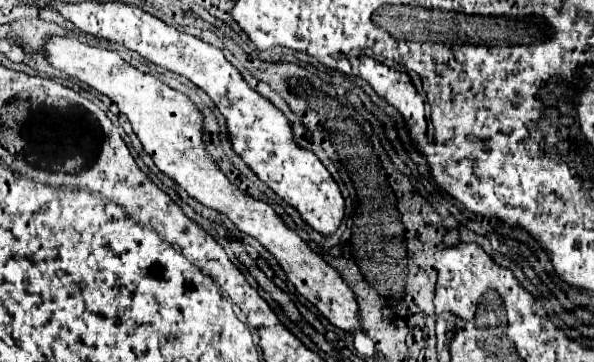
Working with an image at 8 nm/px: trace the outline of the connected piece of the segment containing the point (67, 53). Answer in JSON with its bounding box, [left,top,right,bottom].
[43,37,363,333]

